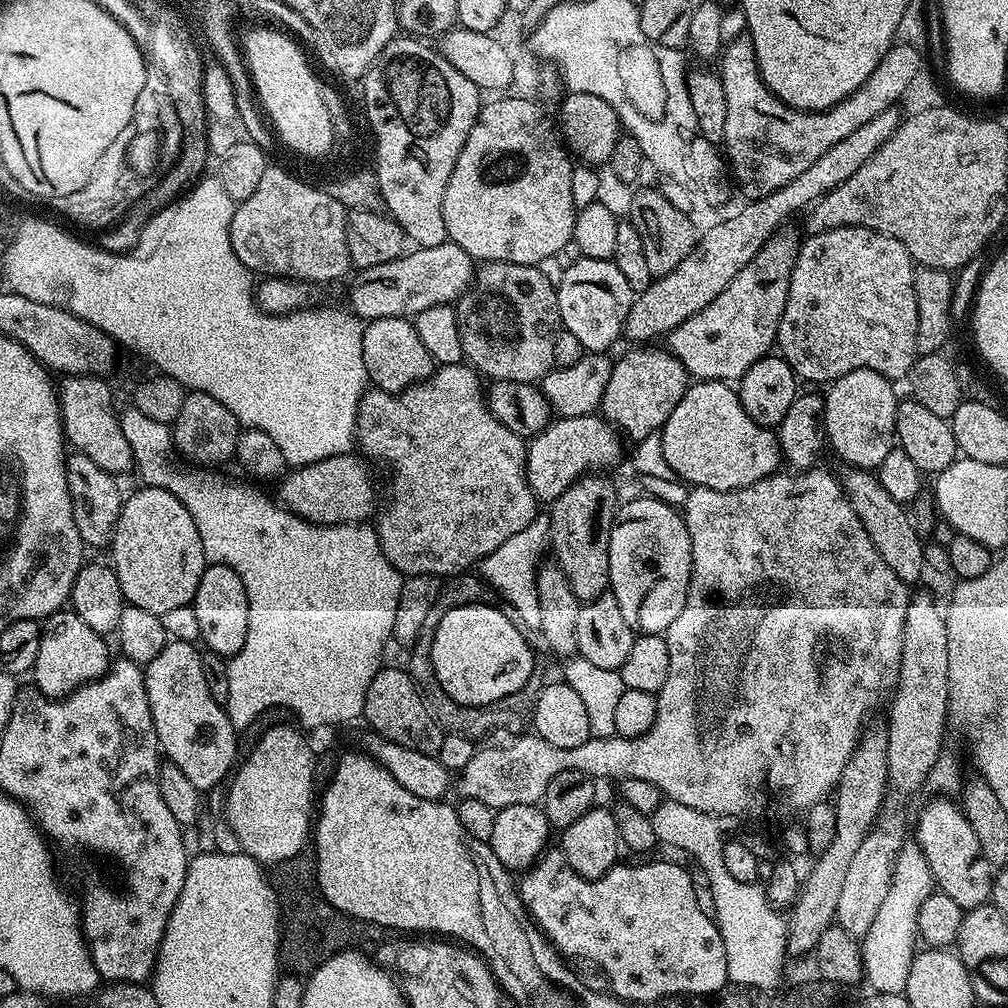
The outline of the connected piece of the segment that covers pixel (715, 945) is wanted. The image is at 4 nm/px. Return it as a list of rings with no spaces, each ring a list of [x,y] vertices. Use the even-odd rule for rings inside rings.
[[[548,850],[541,855],[540,859],[523,873],[520,880],[520,891],[518,897],[527,908],[528,915],[538,925],[549,941],[565,957],[570,956],[589,956],[602,971],[608,975],[608,980],[612,983],[610,987],[611,995],[629,1002],[635,1000],[660,1000],[665,998],[676,998],[679,996],[711,996],[719,993],[721,989],[729,983],[728,979],[728,959],[726,958],[726,946],[720,933],[716,920],[706,918],[698,908],[698,901],[694,894],[691,874],[687,867],[683,868],[680,864],[667,864],[664,860],[656,860],[653,864],[617,864],[607,872],[601,880],[584,880],[566,862],[563,851]]]

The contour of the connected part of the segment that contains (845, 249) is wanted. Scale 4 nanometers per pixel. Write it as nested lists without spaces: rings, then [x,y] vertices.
[[[831,228],[825,232],[817,232],[809,235],[800,245],[800,251],[796,254],[794,270],[790,274],[790,290],[786,298],[784,313],[780,319],[780,325],[776,331],[779,355],[787,360],[788,365],[796,373],[801,381],[804,380],[826,380],[833,382],[840,376],[859,368],[869,368],[878,374],[887,376],[893,382],[907,377],[912,371],[912,365],[918,359],[916,350],[916,335],[918,334],[918,302],[914,298],[914,261],[912,255],[887,232],[875,232],[873,228]]]

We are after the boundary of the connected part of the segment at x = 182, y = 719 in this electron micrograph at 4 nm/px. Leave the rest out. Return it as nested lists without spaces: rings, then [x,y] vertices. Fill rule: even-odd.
[[[173,639],[144,668],[144,685],[156,739],[167,763],[178,766],[197,789],[205,790],[233,771],[238,729],[230,722],[221,701],[210,694],[206,674],[202,674],[202,656],[196,648],[195,643]]]

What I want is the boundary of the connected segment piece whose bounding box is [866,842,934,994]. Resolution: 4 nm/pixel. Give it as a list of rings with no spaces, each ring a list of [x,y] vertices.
[[[905,843],[896,856],[890,890],[886,890],[886,898],[882,898],[882,906],[878,906],[878,912],[866,937],[866,943],[872,947],[872,953],[868,952],[866,956],[870,965],[870,980],[872,976],[873,982],[879,986],[879,991],[903,993],[912,957],[918,948],[920,907],[933,892],[932,871],[926,858],[915,843]]]

